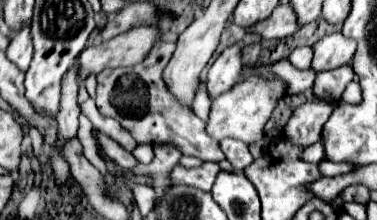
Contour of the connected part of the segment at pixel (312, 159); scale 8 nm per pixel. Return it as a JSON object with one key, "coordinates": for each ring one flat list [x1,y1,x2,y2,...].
{"coordinates":[[320,138,318,142,306,148,302,156,300,157,305,162,309,163,319,163,322,159,325,158,325,150,323,139]]}

